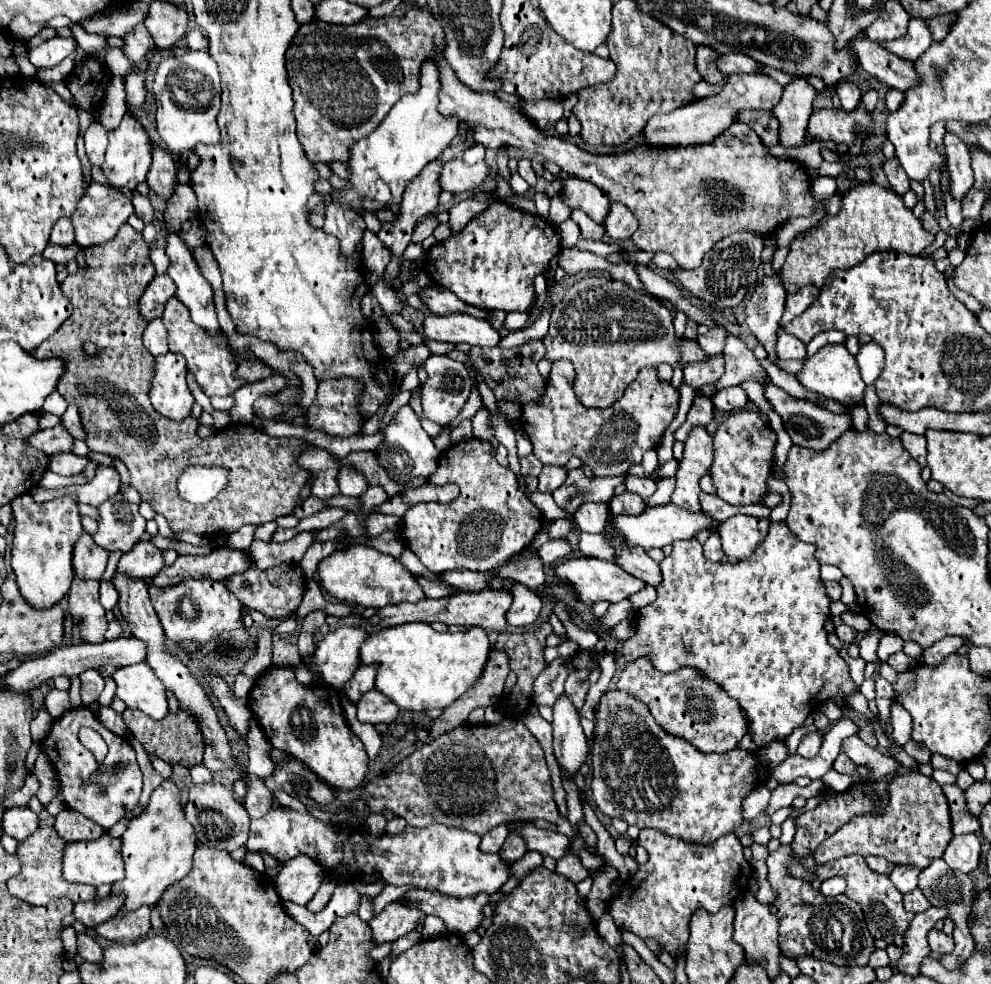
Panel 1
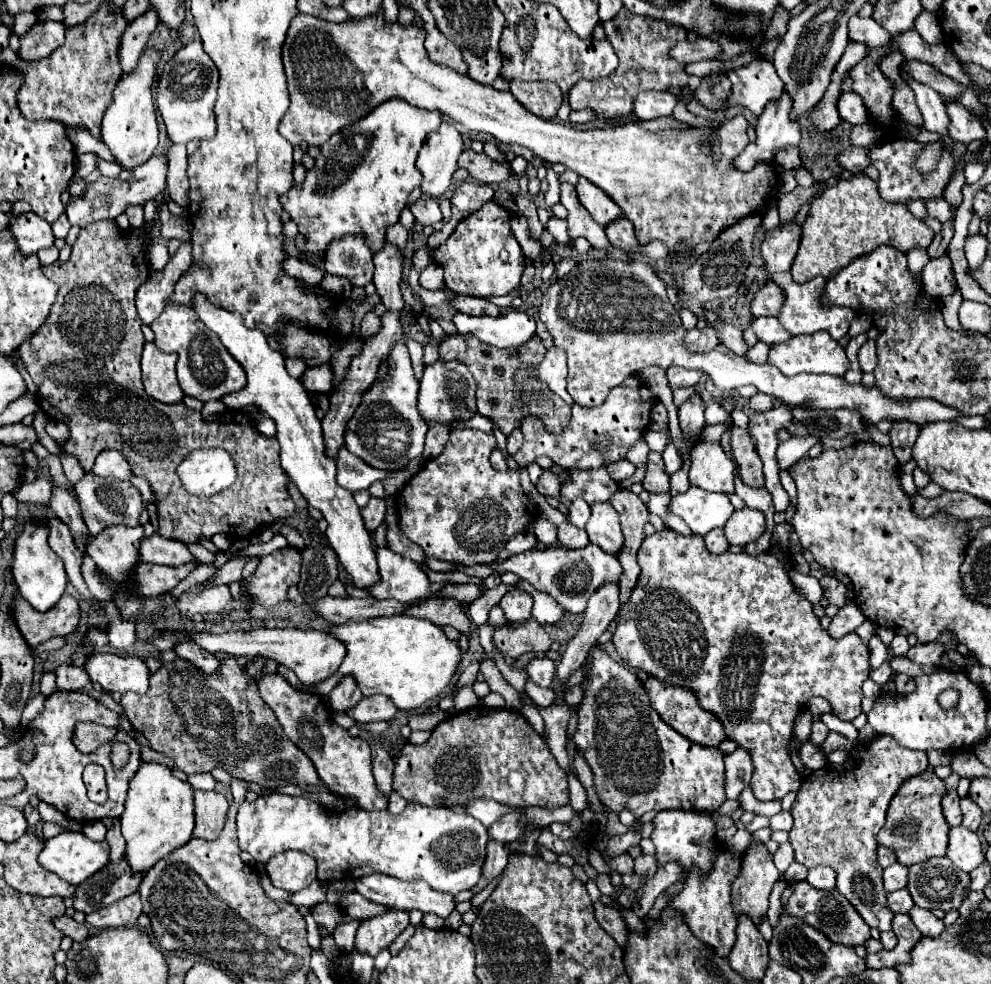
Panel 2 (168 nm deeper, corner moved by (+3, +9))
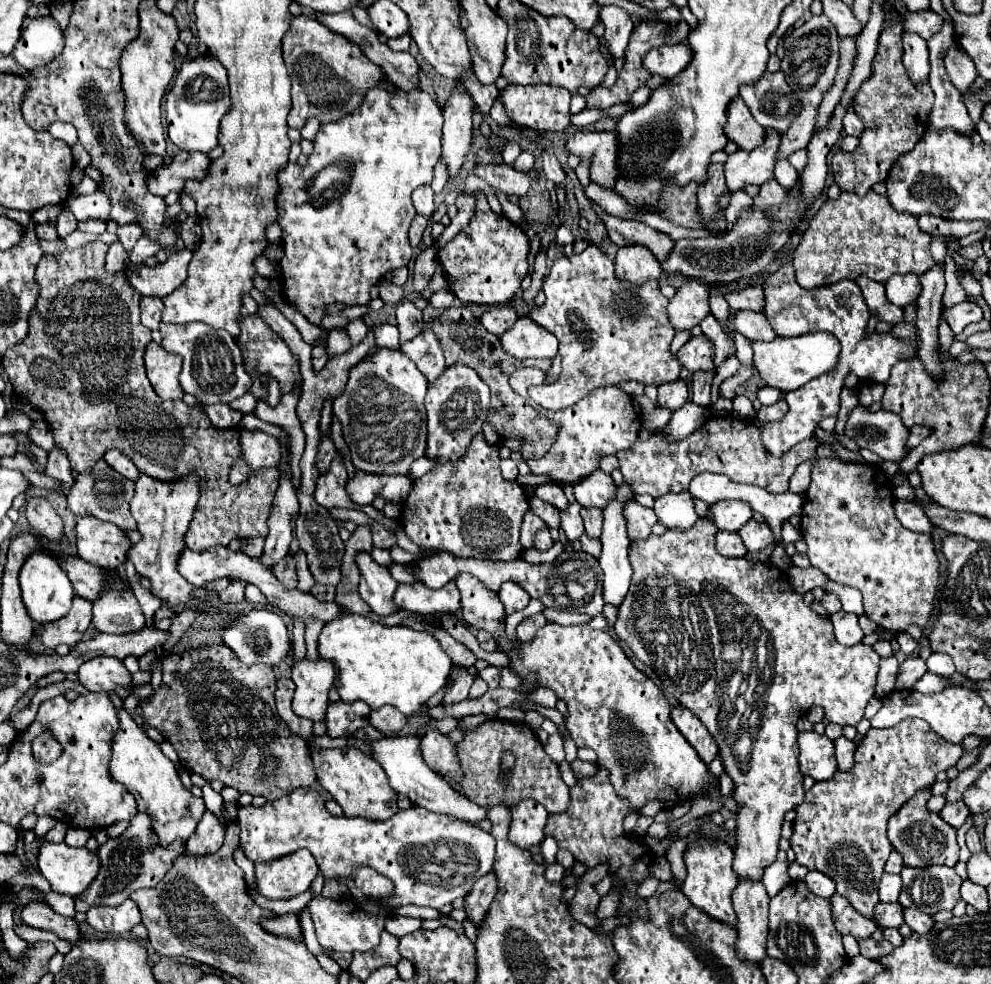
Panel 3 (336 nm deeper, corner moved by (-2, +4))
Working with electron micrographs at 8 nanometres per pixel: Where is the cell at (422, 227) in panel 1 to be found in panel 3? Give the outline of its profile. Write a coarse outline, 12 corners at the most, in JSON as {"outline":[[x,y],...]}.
{"outline":[[429,185],[413,191],[413,205],[427,219],[437,211]]}

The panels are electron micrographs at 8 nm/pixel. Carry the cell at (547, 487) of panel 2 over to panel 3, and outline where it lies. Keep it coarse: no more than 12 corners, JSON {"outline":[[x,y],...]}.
{"outline":[[531,497],[531,511],[549,527],[559,529],[559,509]]}

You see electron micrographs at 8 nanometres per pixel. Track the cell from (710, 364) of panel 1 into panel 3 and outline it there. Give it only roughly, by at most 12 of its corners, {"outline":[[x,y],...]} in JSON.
{"outline":[[683,379],[659,385],[659,407],[679,409],[689,401]]}

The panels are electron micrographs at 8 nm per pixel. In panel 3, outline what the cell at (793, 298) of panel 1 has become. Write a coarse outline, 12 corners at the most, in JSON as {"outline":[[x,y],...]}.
{"outline":[[763,287],[725,295],[731,311],[765,309]]}

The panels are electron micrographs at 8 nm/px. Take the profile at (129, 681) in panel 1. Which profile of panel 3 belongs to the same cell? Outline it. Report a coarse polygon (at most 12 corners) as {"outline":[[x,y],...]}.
{"outline":[[93,657],[77,671],[89,691],[131,687],[117,657]]}

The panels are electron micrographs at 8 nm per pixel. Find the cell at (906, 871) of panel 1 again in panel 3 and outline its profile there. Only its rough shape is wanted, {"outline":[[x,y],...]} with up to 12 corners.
{"outline":[[883,873],[879,899],[885,903],[897,901],[903,879]]}

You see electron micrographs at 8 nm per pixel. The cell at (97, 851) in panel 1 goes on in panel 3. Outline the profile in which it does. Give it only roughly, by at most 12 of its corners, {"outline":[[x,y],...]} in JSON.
{"outline":[[45,841],[37,867],[55,893],[81,895],[101,859],[87,847]]}

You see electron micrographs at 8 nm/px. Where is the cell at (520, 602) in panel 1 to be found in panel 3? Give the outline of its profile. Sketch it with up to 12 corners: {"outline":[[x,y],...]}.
{"outline":[[513,583],[501,585],[505,613],[525,609],[531,597]]}

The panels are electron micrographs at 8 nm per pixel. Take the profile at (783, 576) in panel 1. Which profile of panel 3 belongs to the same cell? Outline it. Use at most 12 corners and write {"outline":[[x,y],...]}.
{"outline":[[713,525],[629,547],[615,633],[709,729],[739,879],[803,801],[797,719],[857,725],[843,647]]}

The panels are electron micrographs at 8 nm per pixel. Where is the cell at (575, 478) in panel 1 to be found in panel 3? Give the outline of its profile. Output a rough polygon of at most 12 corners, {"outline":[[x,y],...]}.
{"outline":[[597,469],[575,483],[581,507],[605,509],[615,499],[611,475]]}

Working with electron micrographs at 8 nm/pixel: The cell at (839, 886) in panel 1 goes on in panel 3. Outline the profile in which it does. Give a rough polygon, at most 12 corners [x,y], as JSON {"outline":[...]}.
{"outline":[[809,871],[805,883],[817,897],[829,899],[835,881],[821,871]]}

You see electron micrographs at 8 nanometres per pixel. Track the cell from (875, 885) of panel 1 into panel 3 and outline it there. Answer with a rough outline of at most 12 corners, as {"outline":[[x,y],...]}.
{"outline":[[871,727],[795,807],[797,863],[873,919],[889,817],[961,745]]}

